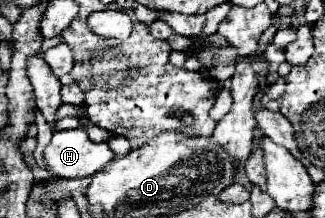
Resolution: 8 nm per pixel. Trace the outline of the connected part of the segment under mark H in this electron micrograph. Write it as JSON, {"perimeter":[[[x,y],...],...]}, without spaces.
{"perimeter":[[[57,130],[43,154],[57,178],[85,178],[115,158],[107,142],[93,142],[85,130]]]}

